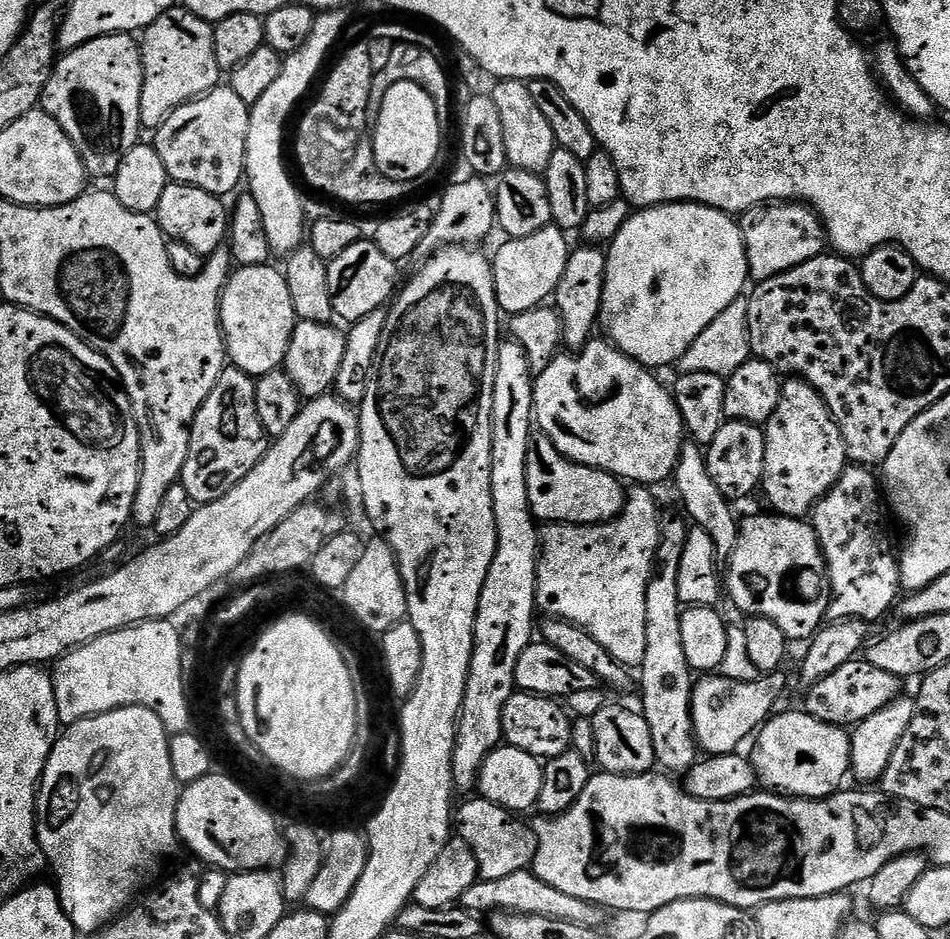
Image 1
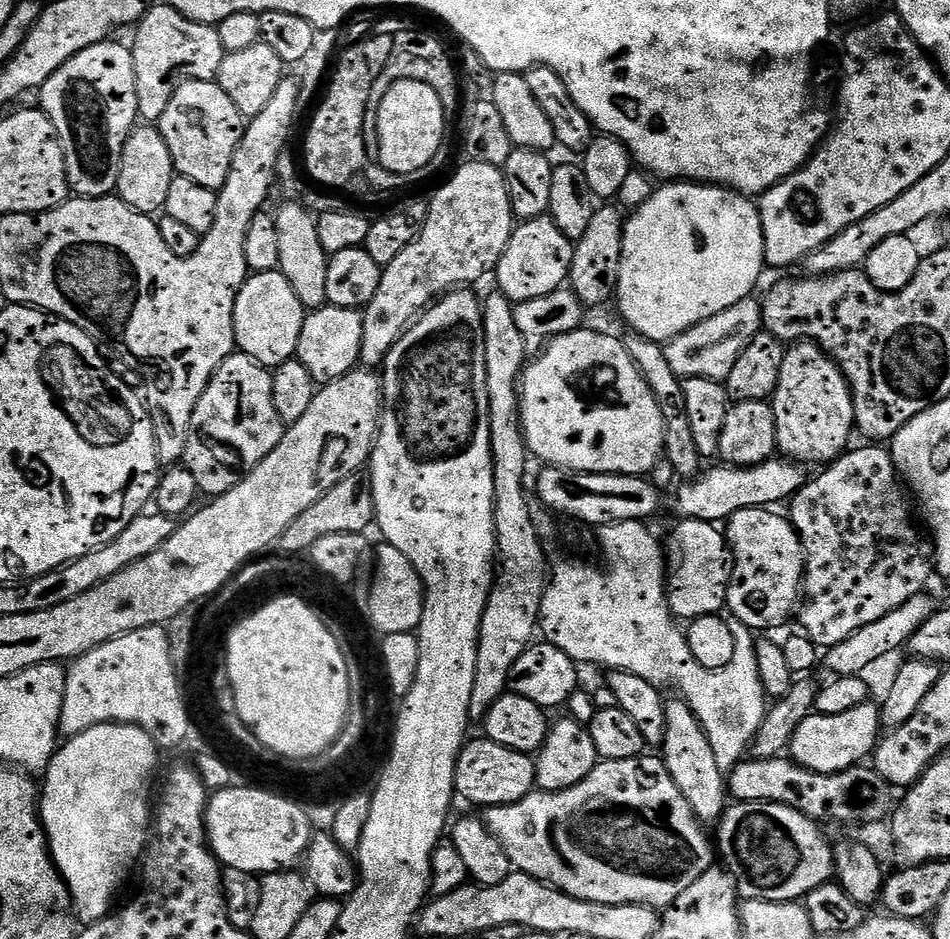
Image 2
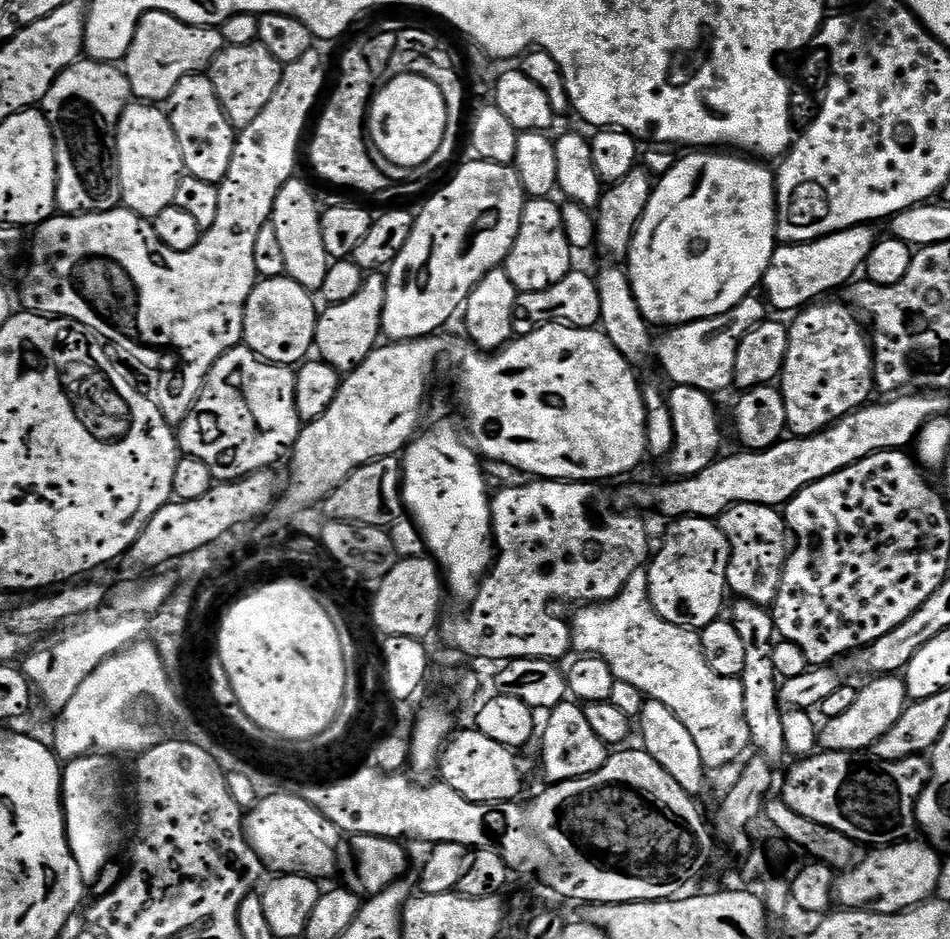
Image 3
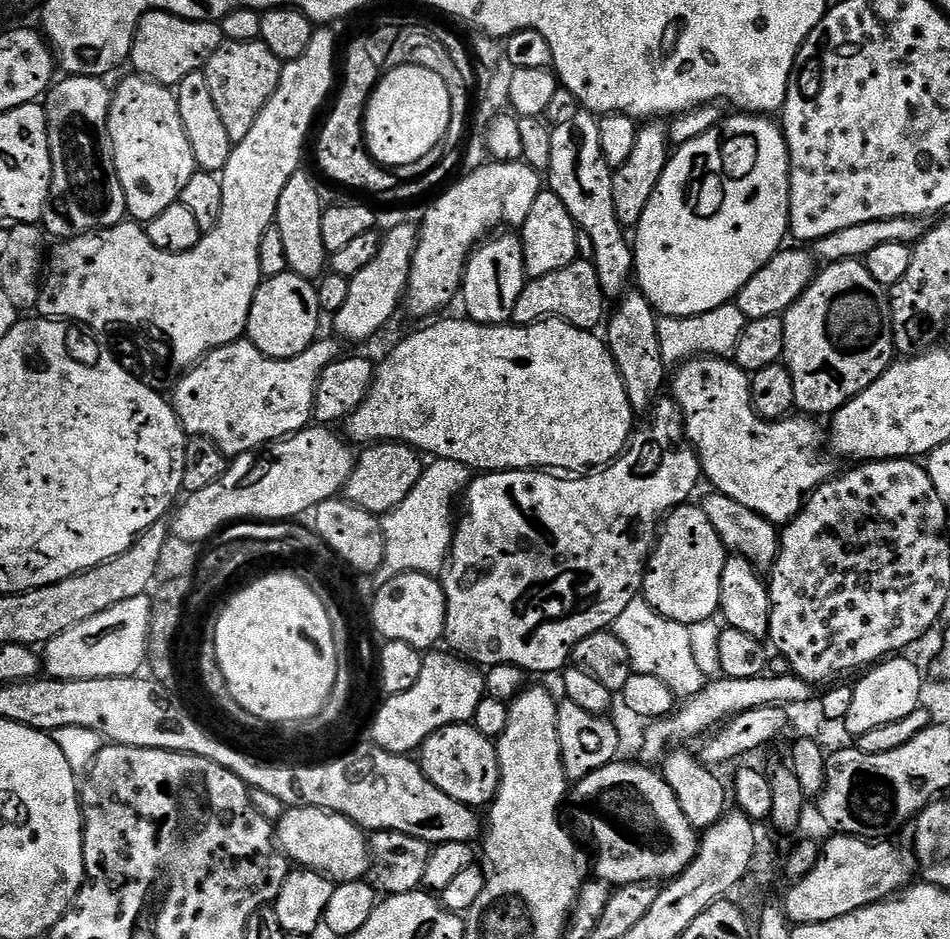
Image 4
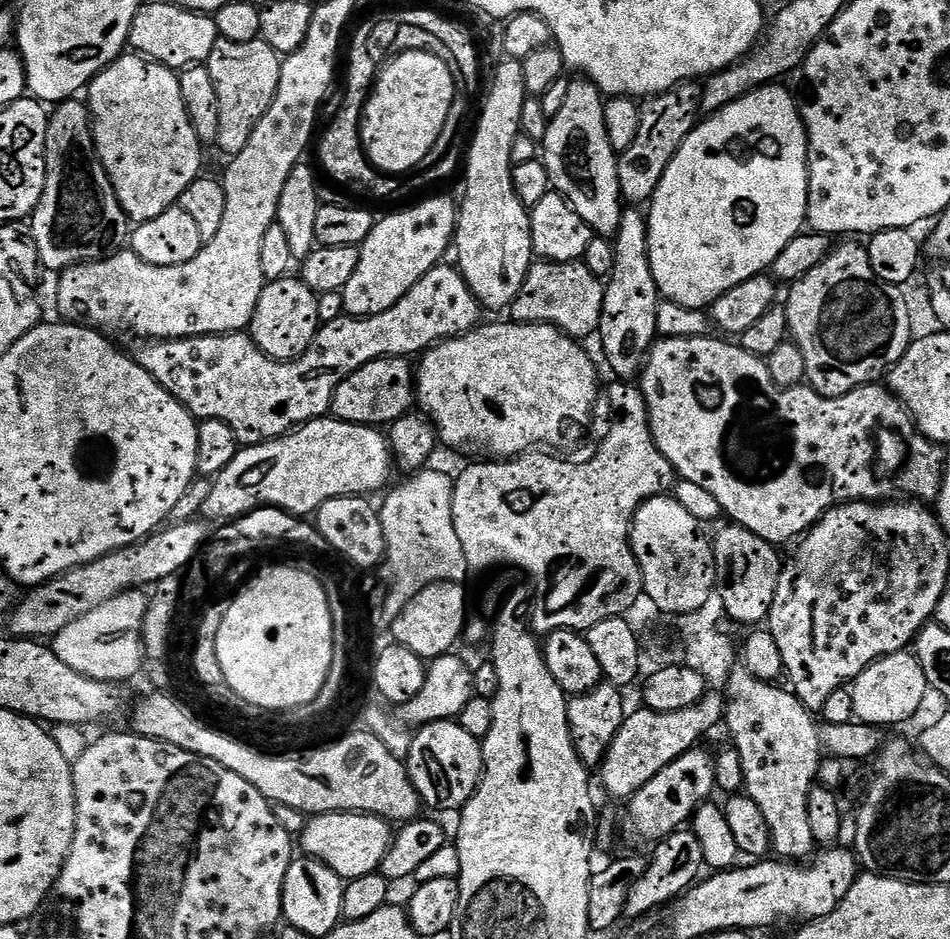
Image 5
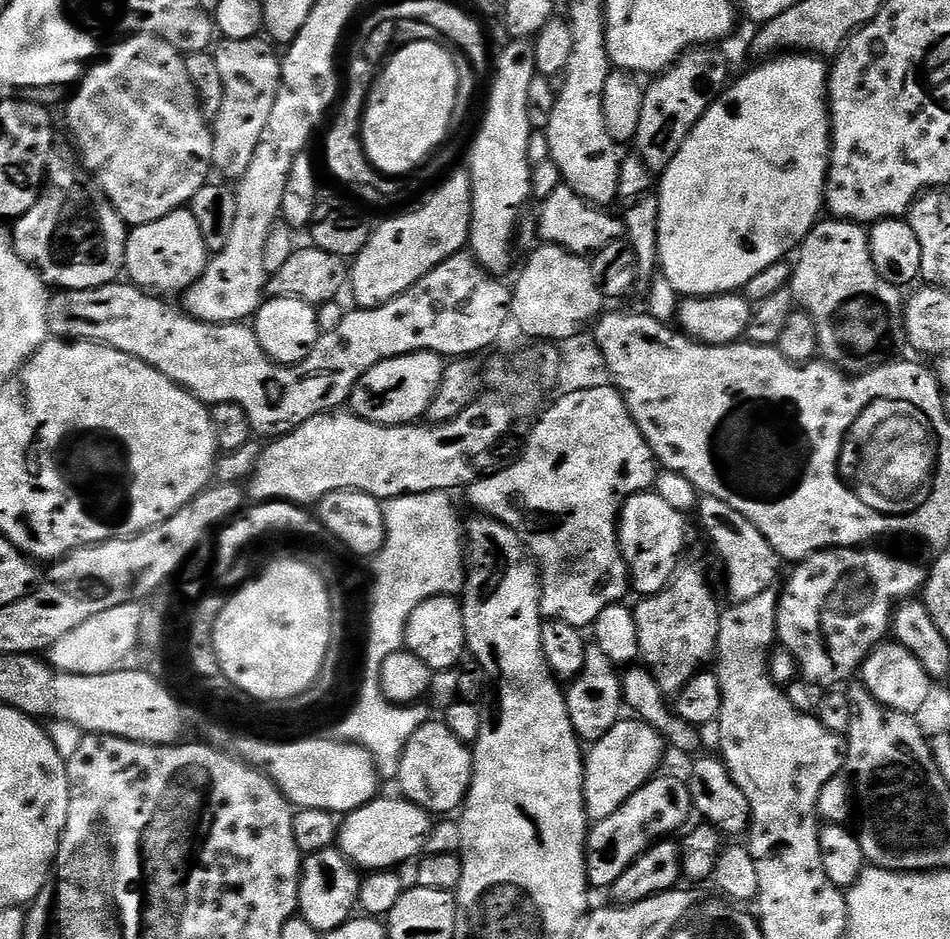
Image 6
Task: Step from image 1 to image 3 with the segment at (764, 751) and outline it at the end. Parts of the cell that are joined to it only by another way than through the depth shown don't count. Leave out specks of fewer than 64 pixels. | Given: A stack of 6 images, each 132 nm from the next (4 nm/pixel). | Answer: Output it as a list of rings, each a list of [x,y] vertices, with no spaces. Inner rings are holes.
[[[899,675],[877,676],[865,684],[868,685],[857,691],[854,706],[850,706],[846,714],[838,714],[838,718],[827,721],[819,729],[818,744],[821,749],[829,752],[864,752],[875,746],[878,738],[882,738],[882,734],[886,734],[886,730],[890,730],[890,726],[902,718],[909,698]]]

